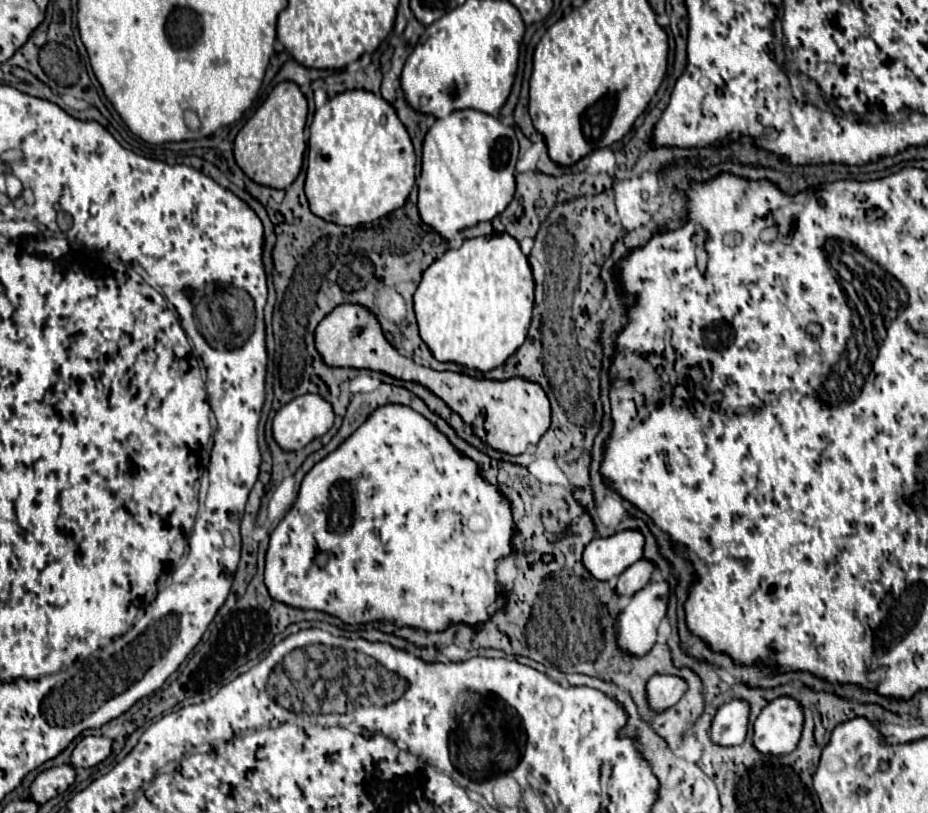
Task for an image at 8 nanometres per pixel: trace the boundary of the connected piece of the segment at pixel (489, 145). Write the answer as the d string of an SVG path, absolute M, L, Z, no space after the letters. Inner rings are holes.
M461 109L461 111L453 111L451 115L443 117L443 119L435 119L435 123L429 127L429 131L425 135L422 147L421 177L419 177L419 215L421 215L421 219L427 225L431 225L445 239L453 237L457 231L461 231L465 227L477 225L479 221L493 219L513 199L513 193L515 193L515 161L517 161L517 155L519 155L519 143L517 143L517 137L515 137L513 127L501 123L501 119L497 119L493 115L487 115L483 111L475 111L475 109Z

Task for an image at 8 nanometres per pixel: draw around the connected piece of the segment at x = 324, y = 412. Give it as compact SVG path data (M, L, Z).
M305 393L281 407L273 419L273 437L285 451L303 449L333 425L333 405L317 393Z

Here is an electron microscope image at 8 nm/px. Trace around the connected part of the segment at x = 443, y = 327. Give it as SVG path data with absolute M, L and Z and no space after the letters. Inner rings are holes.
M495 233L485 237L465 239L459 249L447 249L443 257L433 261L421 277L415 291L415 315L419 323L421 339L429 345L431 353L439 361L463 363L471 369L489 371L523 345L533 311L533 273L519 243L509 233Z

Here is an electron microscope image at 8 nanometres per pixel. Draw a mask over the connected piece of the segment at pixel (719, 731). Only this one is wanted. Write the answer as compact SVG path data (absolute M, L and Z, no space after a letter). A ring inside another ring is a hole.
M731 699L725 703L711 725L711 737L719 745L739 745L745 741L749 727L749 703L745 699Z

